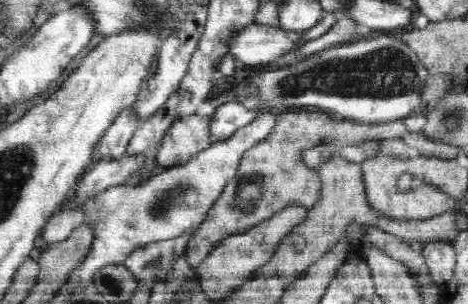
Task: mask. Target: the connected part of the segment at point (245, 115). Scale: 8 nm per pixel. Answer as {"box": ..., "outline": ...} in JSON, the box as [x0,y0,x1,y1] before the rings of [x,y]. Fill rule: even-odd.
{"box":[210,101,260,143],"outline":[[[239,101],[221,104],[211,116],[210,140],[215,143],[230,138],[236,130],[252,122],[260,112],[258,108],[246,109]]]}

